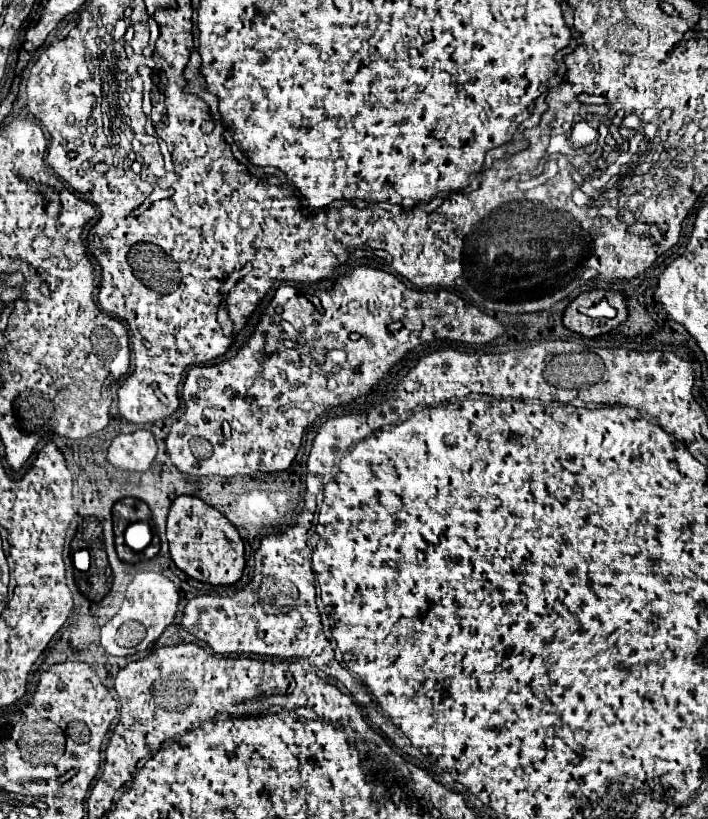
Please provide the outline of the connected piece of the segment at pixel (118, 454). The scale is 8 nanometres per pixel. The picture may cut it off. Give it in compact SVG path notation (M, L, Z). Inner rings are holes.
M135 431L117 435L107 451L107 461L125 471L147 471L157 453L155 437L151 431Z

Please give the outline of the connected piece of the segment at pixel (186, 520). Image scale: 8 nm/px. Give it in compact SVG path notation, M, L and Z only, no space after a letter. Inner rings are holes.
M181 495L173 501L167 517L167 539L173 563L189 577L211 585L233 585L239 581L245 567L243 539L223 513L199 497Z

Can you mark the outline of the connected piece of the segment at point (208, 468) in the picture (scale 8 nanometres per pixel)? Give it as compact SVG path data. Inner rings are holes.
M279 285L273 299L259 315L253 335L249 335L246 344L238 349L235 356L215 365L195 365L189 369L183 383L185 413L171 425L165 439L165 449L179 471L197 477L233 477L257 471L285 471L293 463L309 423L313 423L323 411L345 405L359 395L357 387L347 383L351 381L349 375L357 365L347 365L373 363L375 352L364 354L364 360L347 360L348 364L344 367L348 370L335 367L327 371L325 363L323 367L319 367L321 363L315 363L315 355L303 347L303 341L295 341L295 347L289 347L287 339L291 337L287 329L281 327L281 321L289 321L295 327L297 297L305 295L293 285ZM327 373L329 381L325 381Z

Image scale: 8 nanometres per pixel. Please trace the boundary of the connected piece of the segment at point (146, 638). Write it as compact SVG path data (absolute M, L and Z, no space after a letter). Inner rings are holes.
M155 571L137 573L127 587L125 601L119 613L101 627L101 645L109 655L119 655L119 657L147 649L153 641L159 639L165 627L173 623L177 607L179 607L179 591L173 585L173 581Z

